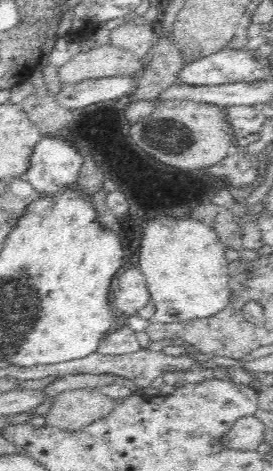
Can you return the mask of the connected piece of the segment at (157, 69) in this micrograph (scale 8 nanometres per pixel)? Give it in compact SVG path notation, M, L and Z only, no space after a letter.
M156 27L158 38L152 46L145 68L136 77L134 92L131 94L134 100L159 100L163 90L177 83L179 72L184 67L182 52L176 41L165 38Z

